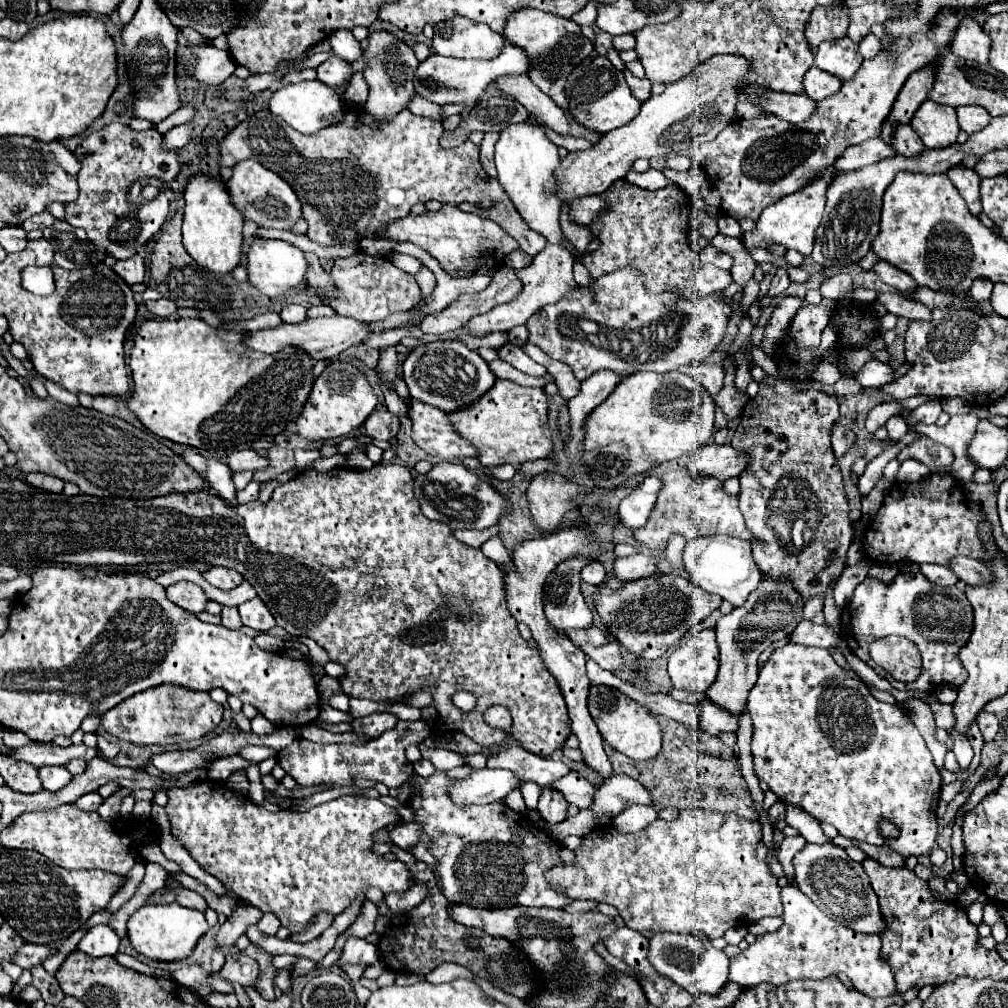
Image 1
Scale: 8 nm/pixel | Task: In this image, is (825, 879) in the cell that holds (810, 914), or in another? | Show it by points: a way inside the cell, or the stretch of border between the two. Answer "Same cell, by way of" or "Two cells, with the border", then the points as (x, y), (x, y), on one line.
Two cells, with the border (794, 885), (797, 885), (797, 888), (804, 892), (805, 896), (808, 896), (809, 900), (812, 900), (829, 918), (862, 933)

